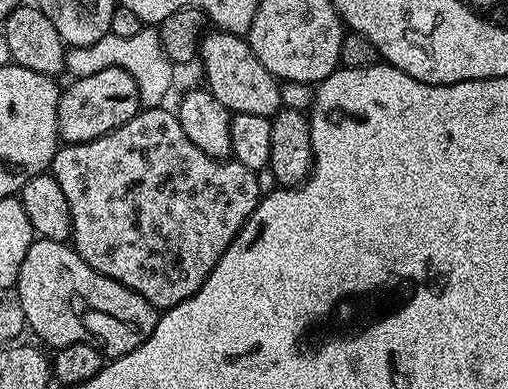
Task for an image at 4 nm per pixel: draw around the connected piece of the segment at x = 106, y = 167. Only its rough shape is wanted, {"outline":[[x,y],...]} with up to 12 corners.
{"outline":[[143,108],[49,169],[75,251],[156,310],[200,288],[255,173]]}

